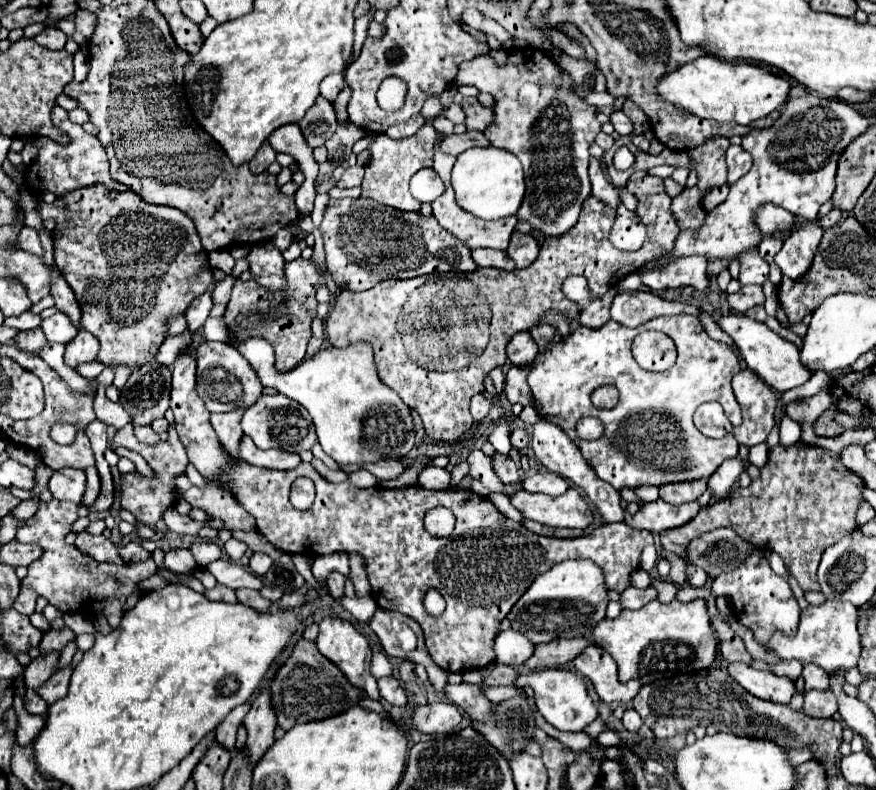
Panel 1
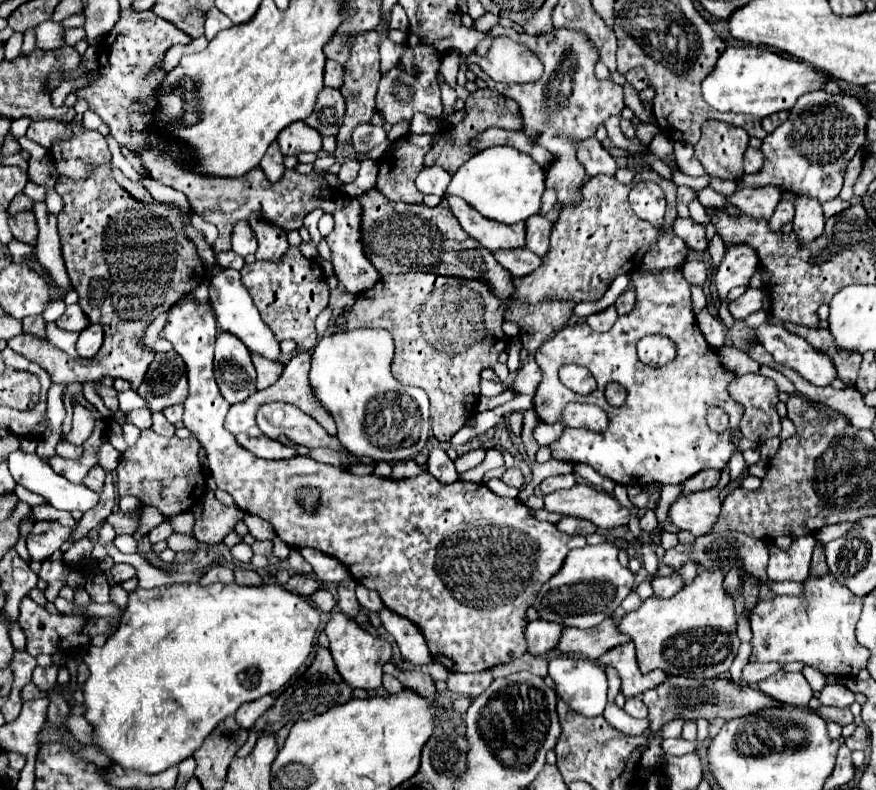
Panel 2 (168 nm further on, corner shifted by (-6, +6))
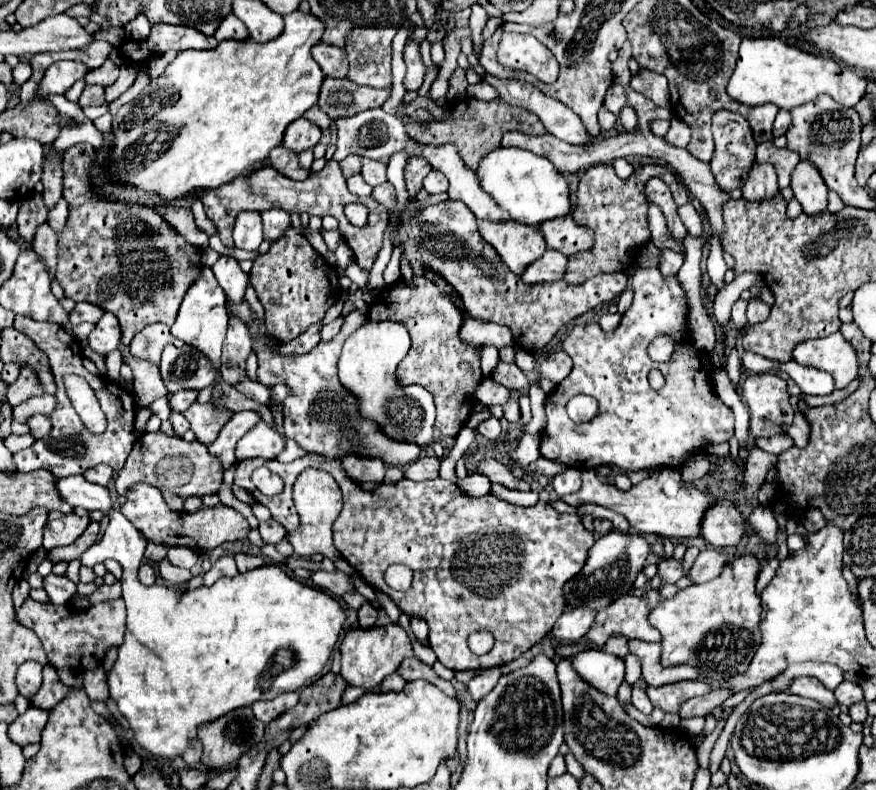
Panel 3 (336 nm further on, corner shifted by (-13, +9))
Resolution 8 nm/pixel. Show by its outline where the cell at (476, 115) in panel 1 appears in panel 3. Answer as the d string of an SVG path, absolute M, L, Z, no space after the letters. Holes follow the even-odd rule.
M499 97L491 99L491 101L479 101L479 99L465 99L459 105L455 105L453 111L449 111L449 115L443 121L435 121L431 117L427 117L427 111L419 109L411 115L411 121L407 123L407 133L409 137L413 137L419 143L427 143L429 147L441 147L447 143L453 143L465 163L465 167L471 171L475 171L475 167L479 165L479 159L483 159L489 151L497 149L501 143L501 135L505 131L523 131L523 133L533 133L533 135L543 135L545 127L543 123L539 123L537 115L531 115L529 111L523 109L515 109L507 103L503 103ZM427 121L429 127L423 127L421 123Z

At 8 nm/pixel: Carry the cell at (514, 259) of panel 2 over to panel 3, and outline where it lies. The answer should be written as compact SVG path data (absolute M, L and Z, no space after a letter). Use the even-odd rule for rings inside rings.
M547 249L539 259L535 259L531 265L525 267L521 273L521 279L525 283L547 283L547 281L559 281L563 277L567 265L567 257L559 251Z

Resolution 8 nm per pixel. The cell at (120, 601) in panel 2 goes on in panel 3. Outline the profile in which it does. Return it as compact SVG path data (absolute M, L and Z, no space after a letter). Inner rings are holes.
M27 597L25 603L17 609L17 621L37 633L49 663L53 667L71 667L71 669L97 667L111 645L119 647L119 643L123 643L125 617L127 617L127 611L121 597L103 601L89 609L79 609L79 611L71 605L39 603Z

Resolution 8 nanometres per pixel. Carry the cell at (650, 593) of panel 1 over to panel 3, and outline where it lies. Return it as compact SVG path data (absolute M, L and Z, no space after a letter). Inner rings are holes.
M701 551L699 557L695 559L693 567L685 573L687 579L691 579L693 583L705 583L711 581L713 577L717 577L721 573L723 563L727 561L727 557L723 553L715 553L715 551Z

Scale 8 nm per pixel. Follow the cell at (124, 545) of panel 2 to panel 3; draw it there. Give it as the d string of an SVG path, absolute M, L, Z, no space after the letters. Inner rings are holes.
M71 475L71 477L61 477L55 481L55 487L61 495L61 499L71 505L72 508L82 507L87 511L101 511L103 515L109 517L109 525L105 529L102 538L93 543L81 557L81 565L87 567L93 567L97 563L103 563L105 559L115 559L123 565L123 577L121 577L121 583L123 583L123 599L127 603L127 631L125 631L125 641L123 645L119 645L119 655L117 655L117 661L113 663L111 671L107 673L107 685L109 685L109 693L111 693L111 699L115 701L117 709L121 711L121 715L127 719L129 727L133 729L135 733L135 743L147 753L147 755L153 755L155 759L175 759L175 757L181 757L187 747L197 739L197 729L199 725L205 725L209 721L215 721L219 719L219 715L225 715L227 711L233 711L233 709L239 709L239 707L247 707L259 699L275 699L279 693L285 693L285 691L297 691L301 687L307 687L311 681L315 681L315 677L323 671L327 659L331 657L331 651L345 627L345 611L343 607L339 605L339 601L335 601L333 597L325 595L323 591L315 589L315 587L309 587L309 585L303 585L295 579L291 579L283 569L279 569L279 565L275 563L265 563L263 567L255 569L255 571L249 571L249 573L239 573L235 577L223 577L219 579L215 585L207 587L207 585L201 585L197 589L191 589L191 591L177 591L175 587L167 587L167 585L141 585L137 581L137 567L139 563L144 559L145 545L147 545L147 539L121 515L121 511L117 511L113 507L113 501L111 501L111 493L107 487L101 487L101 485L95 485L95 483L89 483L83 475Z

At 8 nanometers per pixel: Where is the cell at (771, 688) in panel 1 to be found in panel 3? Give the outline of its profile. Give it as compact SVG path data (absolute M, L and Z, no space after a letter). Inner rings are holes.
M795 677L789 687L787 687L787 693L795 693L795 695L801 695L801 697L809 697L809 699L815 699L819 703L823 703L825 707L833 707L835 705L835 695L833 691L825 689L817 679L813 677Z

